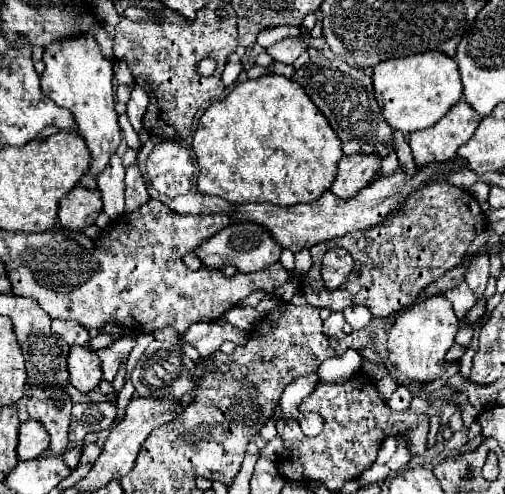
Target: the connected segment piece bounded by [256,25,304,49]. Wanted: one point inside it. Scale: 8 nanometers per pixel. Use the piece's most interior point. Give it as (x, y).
(268, 37)

